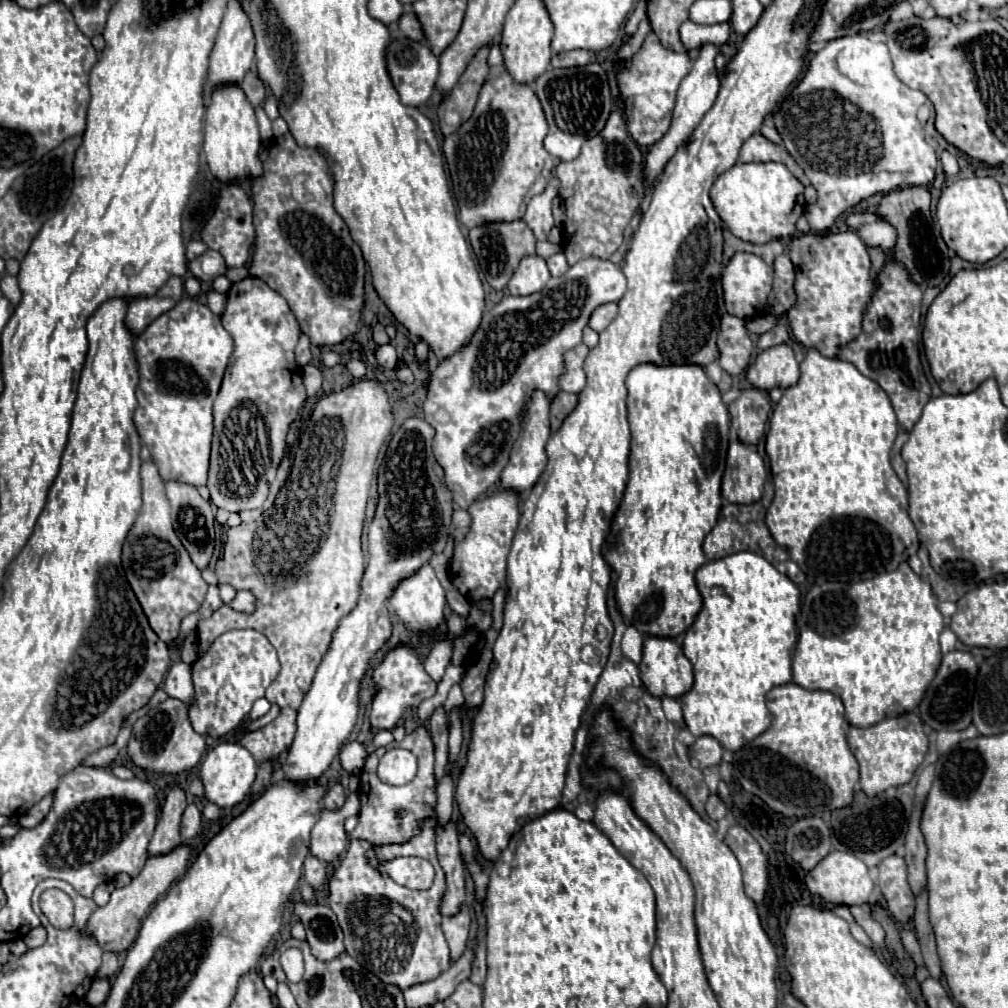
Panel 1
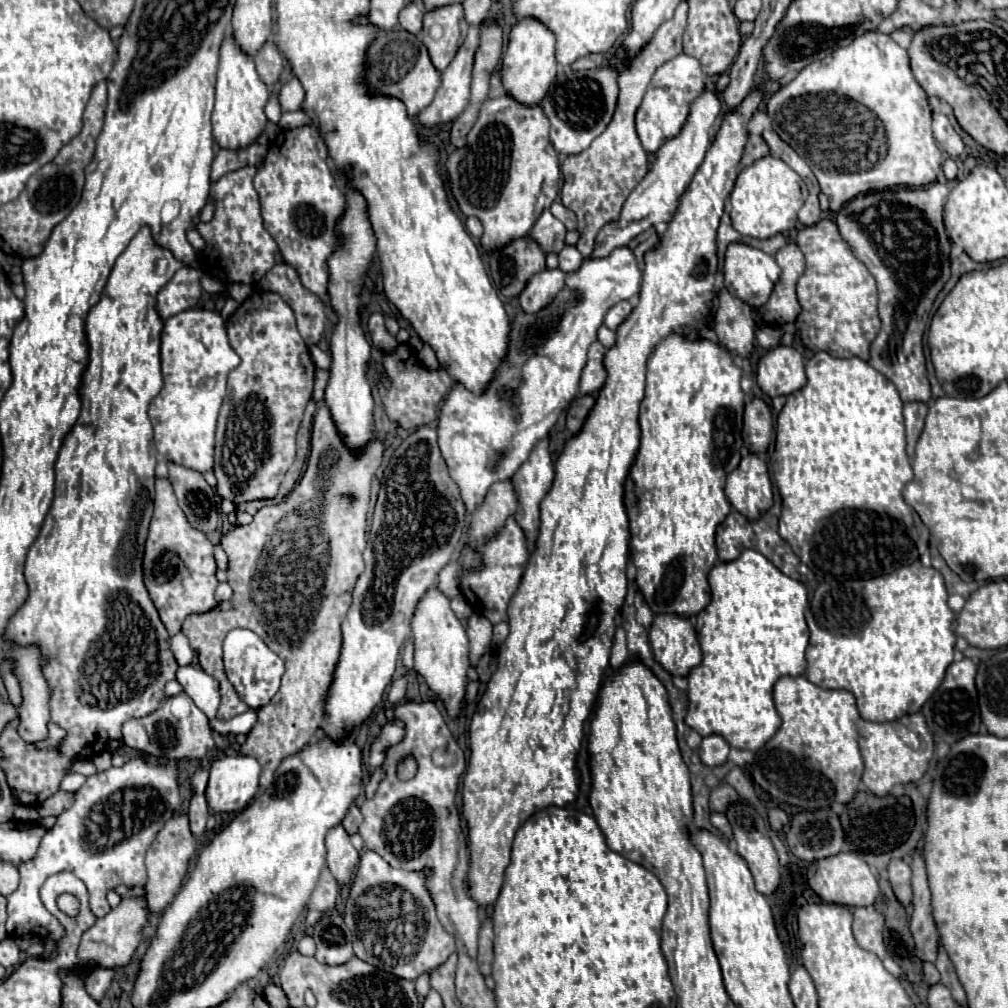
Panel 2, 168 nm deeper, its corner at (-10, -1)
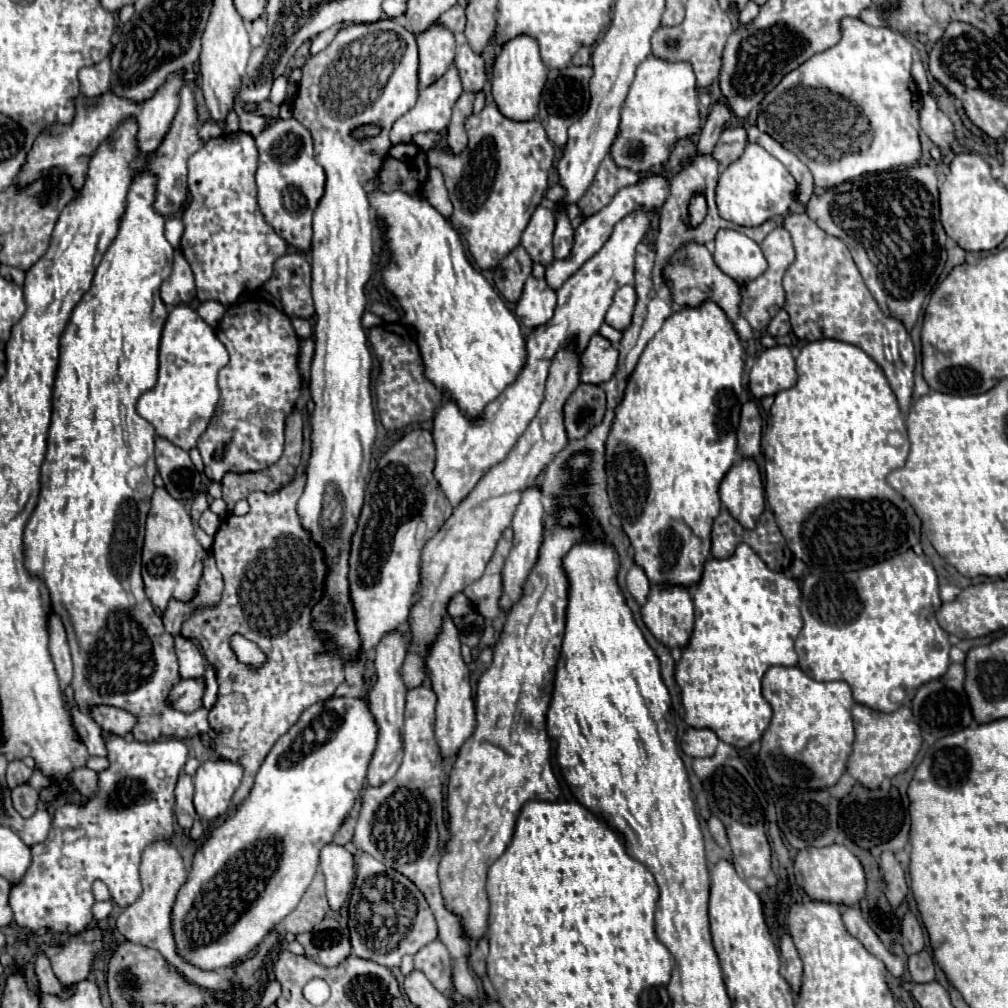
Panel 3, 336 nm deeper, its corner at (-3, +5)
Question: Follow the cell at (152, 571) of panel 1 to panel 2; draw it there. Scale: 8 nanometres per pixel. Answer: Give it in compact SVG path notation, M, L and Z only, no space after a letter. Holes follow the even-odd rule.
M167 478L155 480L155 512L149 526L143 556L143 580L149 596L159 610L159 616L171 636L181 630L183 620L189 614L203 614L217 606L217 566L213 560L213 544L187 526L187 518L177 504L173 486Z

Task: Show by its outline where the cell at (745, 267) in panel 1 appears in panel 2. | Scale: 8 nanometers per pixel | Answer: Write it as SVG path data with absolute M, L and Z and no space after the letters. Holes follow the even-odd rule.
M735 244L735 246L727 248L723 272L725 272L725 288L727 288L727 292L731 296L743 300L753 310L761 308L769 300L769 296L771 296L771 292L777 286L779 276L781 276L781 268L777 266L773 256L769 256L769 254L761 252L761 250L755 250L751 246L743 246L743 244Z

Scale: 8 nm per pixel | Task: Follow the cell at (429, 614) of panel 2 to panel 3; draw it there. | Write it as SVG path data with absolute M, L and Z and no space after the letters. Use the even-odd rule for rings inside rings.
M448 618L444 620L444 628L440 632L440 640L432 646L432 652L428 654L428 672L432 680L432 688L438 696L436 704L436 742L440 748L442 758L454 756L460 746L466 742L466 738L476 728L476 706L470 686L470 672L460 656L460 640L454 622Z

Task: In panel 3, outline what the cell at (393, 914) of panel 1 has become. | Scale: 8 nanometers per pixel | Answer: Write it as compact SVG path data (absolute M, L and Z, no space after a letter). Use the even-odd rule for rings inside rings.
M360 854L356 868L356 888L360 890L360 896L354 896L350 902L348 922L352 952L386 968L398 968L404 954L416 954L438 936L436 920L424 894L394 868L384 866L370 854Z

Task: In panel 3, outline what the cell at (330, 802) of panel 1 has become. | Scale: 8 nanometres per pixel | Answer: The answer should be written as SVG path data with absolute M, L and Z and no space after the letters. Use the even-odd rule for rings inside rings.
M350 816L350 818L342 824L340 832L334 836L334 844L340 844L340 846L348 844L348 842L352 840L352 836L354 836L354 826L356 826L356 820Z

